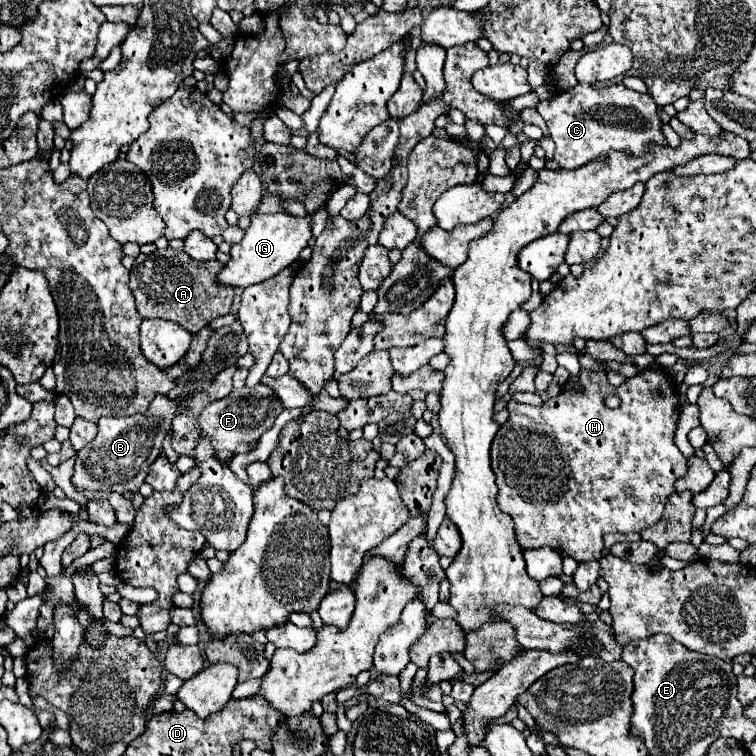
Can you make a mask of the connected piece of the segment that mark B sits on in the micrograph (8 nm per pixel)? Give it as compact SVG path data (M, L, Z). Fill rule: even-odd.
M190 389L182 393L178 401L170 399L168 395L156 395L152 399L152 405L148 407L148 413L144 415L102 417L98 421L96 439L80 453L76 453L76 465L72 477L74 487L90 491L116 491L116 493L138 491L148 475L150 465L162 453L162 443L166 433L172 429L172 419L182 411L186 395L192 393L196 391Z

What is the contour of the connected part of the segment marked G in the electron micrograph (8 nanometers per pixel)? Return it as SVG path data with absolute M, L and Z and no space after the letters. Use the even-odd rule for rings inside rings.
M274 213L274 215L254 215L250 227L244 231L244 237L240 243L232 245L230 249L230 261L224 263L222 271L218 273L218 285L228 287L248 287L254 283L262 283L270 277L274 277L284 267L292 265L300 251L310 241L310 221L308 217L292 217L286 213Z

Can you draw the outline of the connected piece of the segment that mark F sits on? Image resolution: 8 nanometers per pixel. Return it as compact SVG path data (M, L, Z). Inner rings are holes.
M260 383L254 389L246 387L246 395L236 397L236 393L232 393L230 397L210 403L198 417L198 423L202 425L202 437L210 437L216 451L228 449L232 453L250 453L250 443L256 443L262 433L274 425L282 409L278 395L268 385Z

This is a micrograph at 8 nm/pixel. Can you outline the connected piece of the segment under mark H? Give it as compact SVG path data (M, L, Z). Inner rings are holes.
M644 369L640 375L632 377L632 379L626 379L620 387L612 387L608 381L606 381L606 373L586 373L586 371L580 371L580 385L582 385L582 395L574 395L572 389L568 389L568 385L562 387L562 393L550 401L546 401L544 405L540 407L532 407L532 405L526 405L526 403L518 403L514 399L508 401L508 411L510 411L510 417L508 421L498 429L494 441L492 441L492 451L490 451L490 457L492 457L492 471L496 473L496 485L500 489L498 493L498 505L504 513L508 513L514 523L516 523L516 537L518 537L518 543L524 547L524 549L530 549L530 547L542 547L542 545L550 545L552 549L558 551L558 547L564 549L564 555L566 557L572 557L576 561L592 561L592 559L600 559L600 551L604 547L602 543L602 535L604 533L630 533L630 531L636 531L640 533L642 529L654 525L660 517L662 517L662 511L664 511L664 503L666 499L676 491L674 489L674 483L676 479L684 477L686 473L686 457L680 453L680 449L674 445L674 431L676 431L676 421L678 421L678 415L680 415L680 409L678 409L678 385L672 383L664 369ZM606 395L618 395L620 397L620 407L618 409L610 409L604 405L604 397Z

